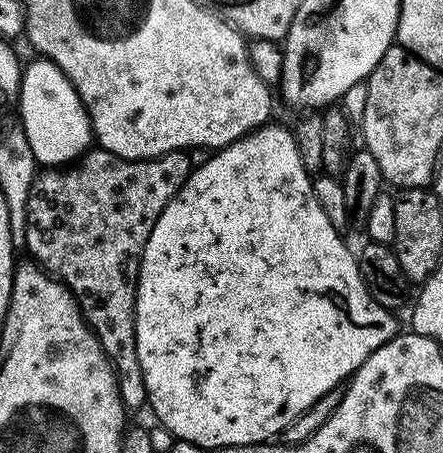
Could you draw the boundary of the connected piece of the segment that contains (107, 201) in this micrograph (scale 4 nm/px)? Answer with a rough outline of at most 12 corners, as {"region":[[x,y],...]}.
{"region":[[186,151],[39,170],[25,250],[76,297],[128,409],[140,261]]}

